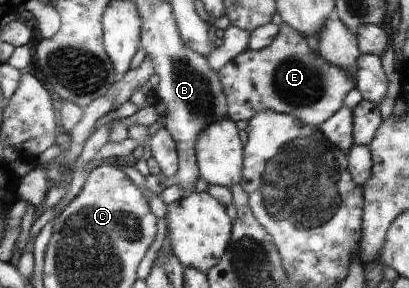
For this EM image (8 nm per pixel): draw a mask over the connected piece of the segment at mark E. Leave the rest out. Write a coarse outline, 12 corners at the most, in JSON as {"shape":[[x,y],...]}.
{"shape":[[283,24],[217,71],[235,122],[320,128],[356,78]]}

